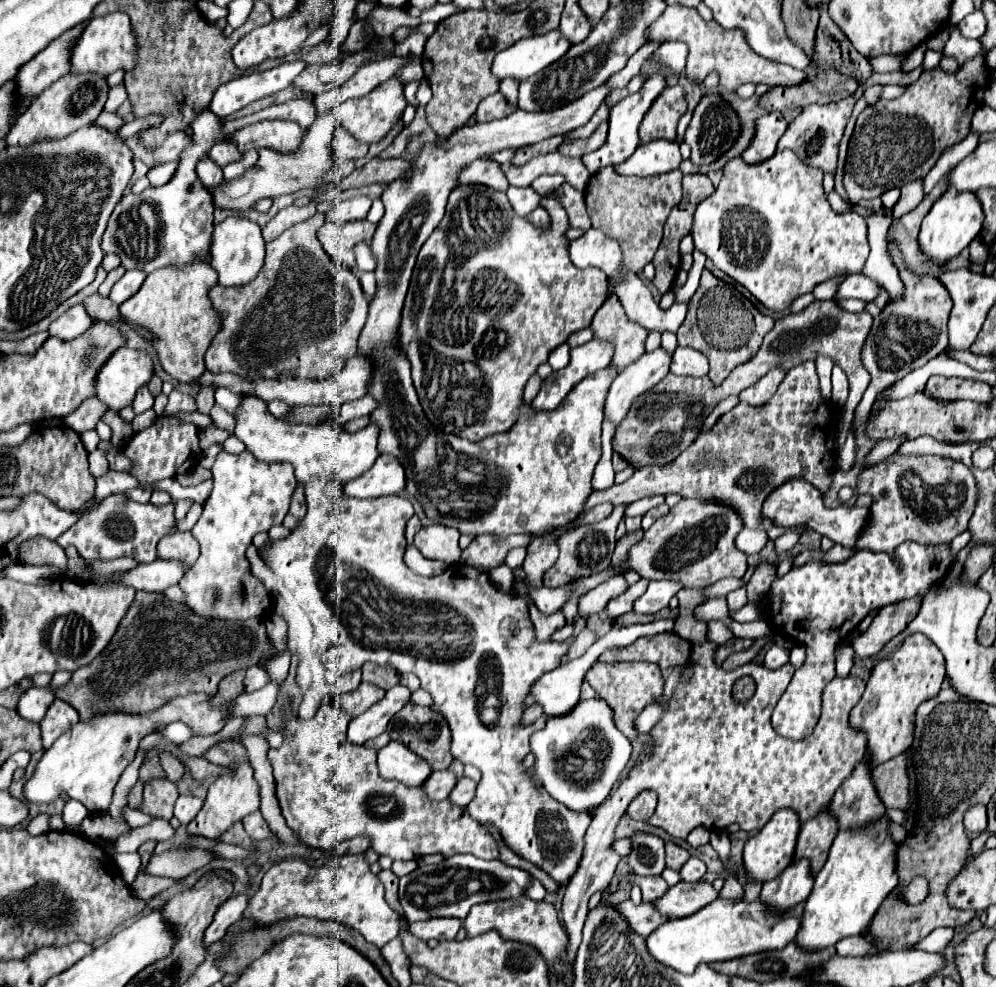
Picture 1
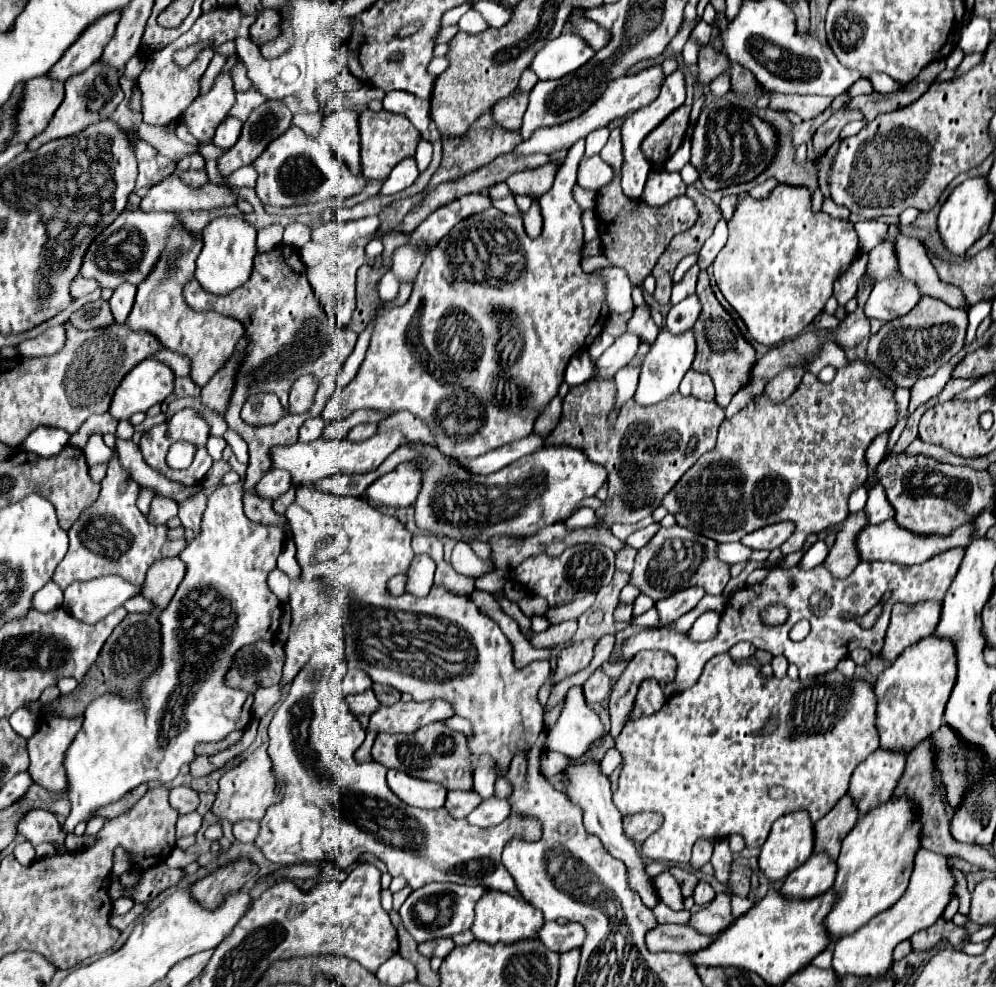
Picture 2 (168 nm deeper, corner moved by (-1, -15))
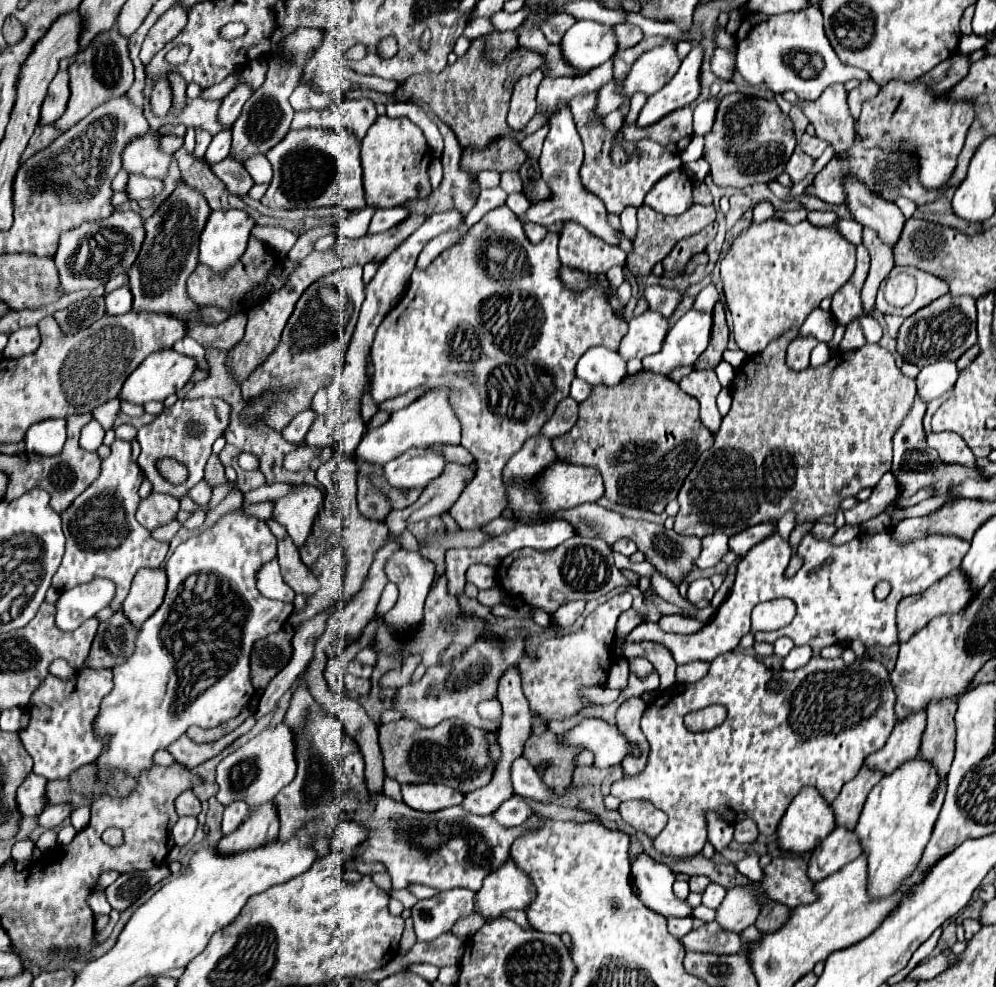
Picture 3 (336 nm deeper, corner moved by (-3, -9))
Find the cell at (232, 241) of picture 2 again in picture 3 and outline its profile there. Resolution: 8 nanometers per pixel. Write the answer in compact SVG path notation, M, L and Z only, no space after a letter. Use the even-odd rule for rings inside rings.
M238 209L212 211L200 235L200 263L208 265L214 273L224 273L224 269L230 269L230 265L236 265L238 257L242 257L242 253L246 251L254 225L256 221L246 211L238 211Z

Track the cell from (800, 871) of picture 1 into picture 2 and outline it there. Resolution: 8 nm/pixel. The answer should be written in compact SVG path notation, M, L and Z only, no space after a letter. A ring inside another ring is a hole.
M816 853L786 877L786 883L780 891L792 899L818 897L834 885L836 869L836 861L832 861L826 853Z

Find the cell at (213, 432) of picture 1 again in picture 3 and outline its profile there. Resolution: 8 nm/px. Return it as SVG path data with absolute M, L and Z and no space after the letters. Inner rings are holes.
M212 455L212 457L208 459L208 465L206 465L206 477L204 477L204 479L208 481L210 487L216 487L226 483L227 479L226 475L224 475L224 465L222 465L222 461L220 461L218 455Z

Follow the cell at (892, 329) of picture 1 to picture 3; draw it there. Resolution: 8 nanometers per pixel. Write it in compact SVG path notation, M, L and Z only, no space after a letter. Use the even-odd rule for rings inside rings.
M942 295L938 301L926 305L918 313L904 319L898 329L896 349L906 363L924 367L928 363L936 363L942 359L956 361L964 351L968 351L976 343L976 299Z

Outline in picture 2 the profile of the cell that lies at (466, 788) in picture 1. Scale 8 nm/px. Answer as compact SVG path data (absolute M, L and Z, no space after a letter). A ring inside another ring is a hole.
M486 799L472 815L468 815L468 823L478 825L478 827L494 827L500 825L506 817L510 817L512 807L506 799Z

